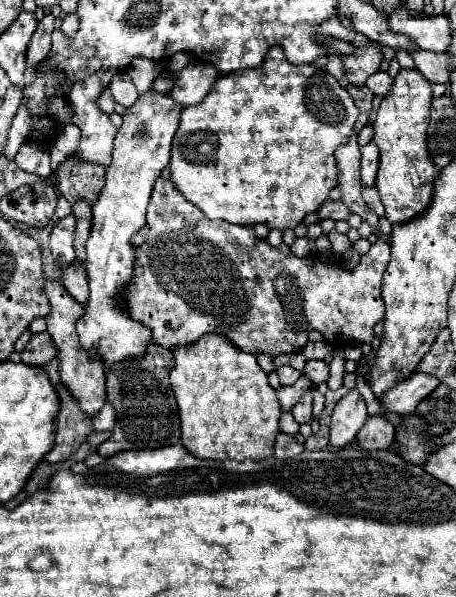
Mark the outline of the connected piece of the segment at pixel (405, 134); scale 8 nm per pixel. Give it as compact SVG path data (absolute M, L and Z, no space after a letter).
M401 69L397 77L393 79L391 91L381 99L381 107L377 111L377 117L373 121L373 143L379 147L379 171L375 179L375 187L381 195L381 201L385 205L385 217L391 223L401 223L409 221L409 217L415 217L417 213L423 213L431 201L433 193L433 181L439 175L439 171L433 167L425 137L427 137L427 123L429 123L429 107L431 107L431 83L421 75L417 69Z

